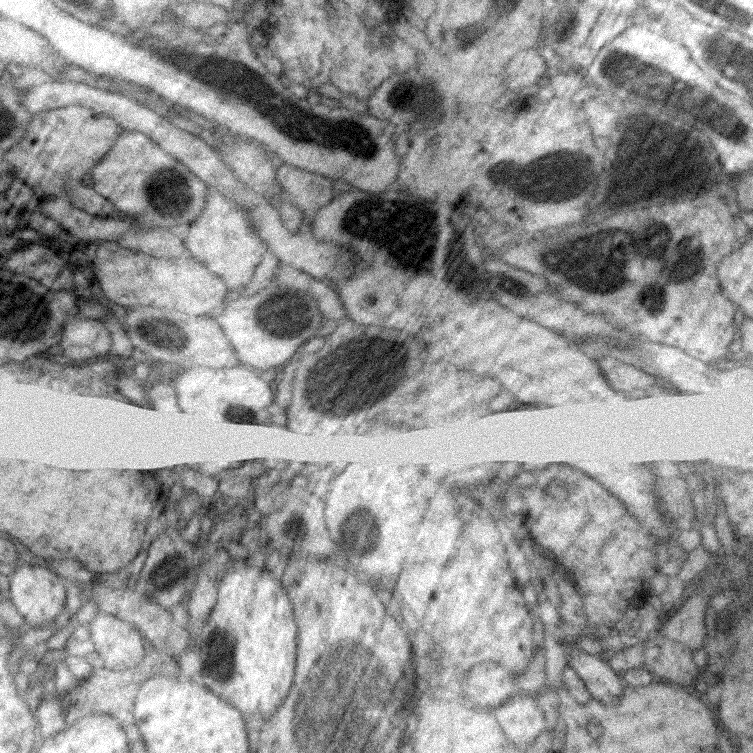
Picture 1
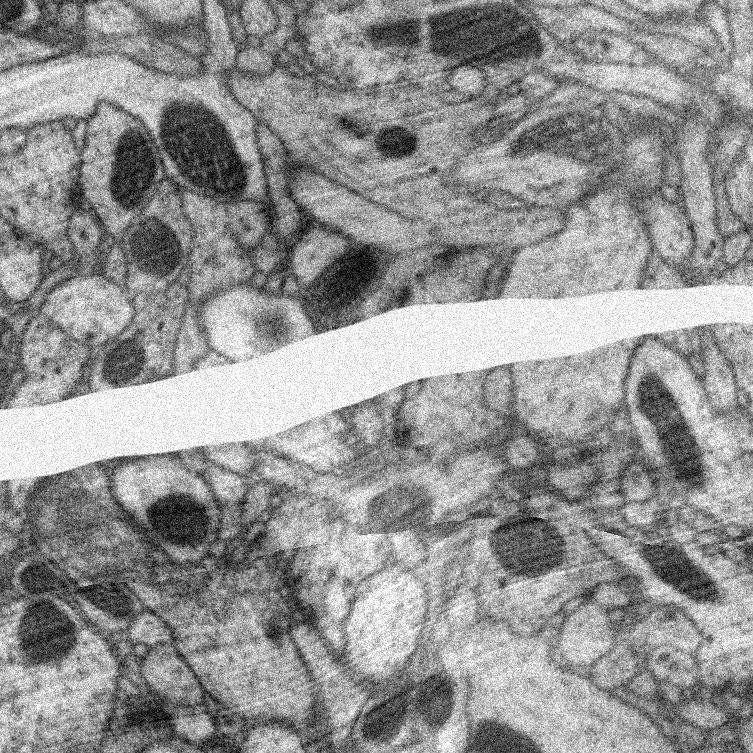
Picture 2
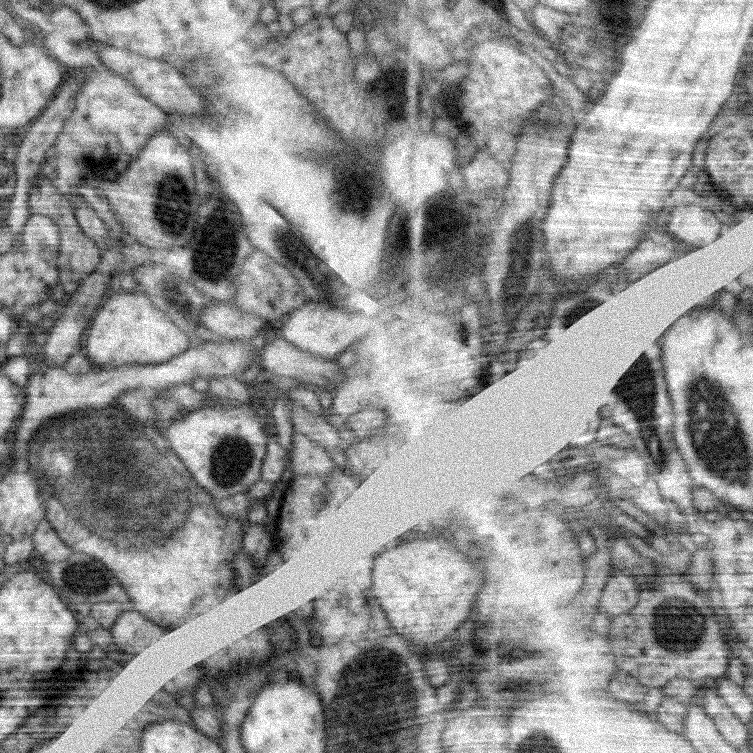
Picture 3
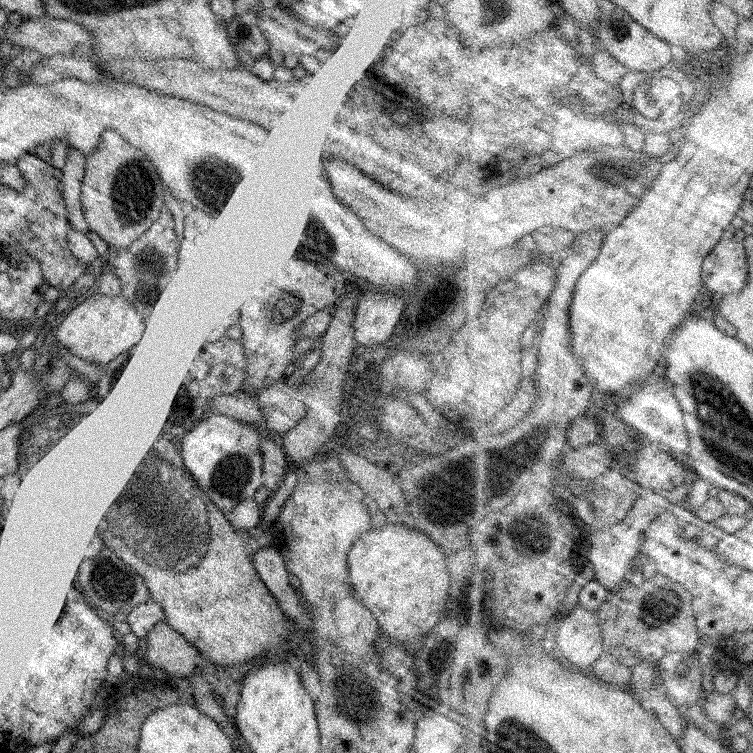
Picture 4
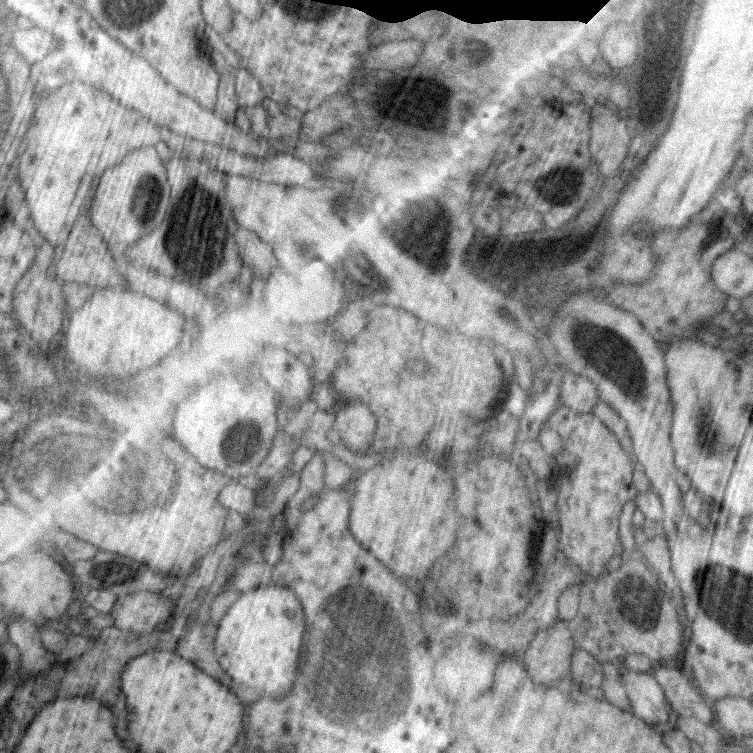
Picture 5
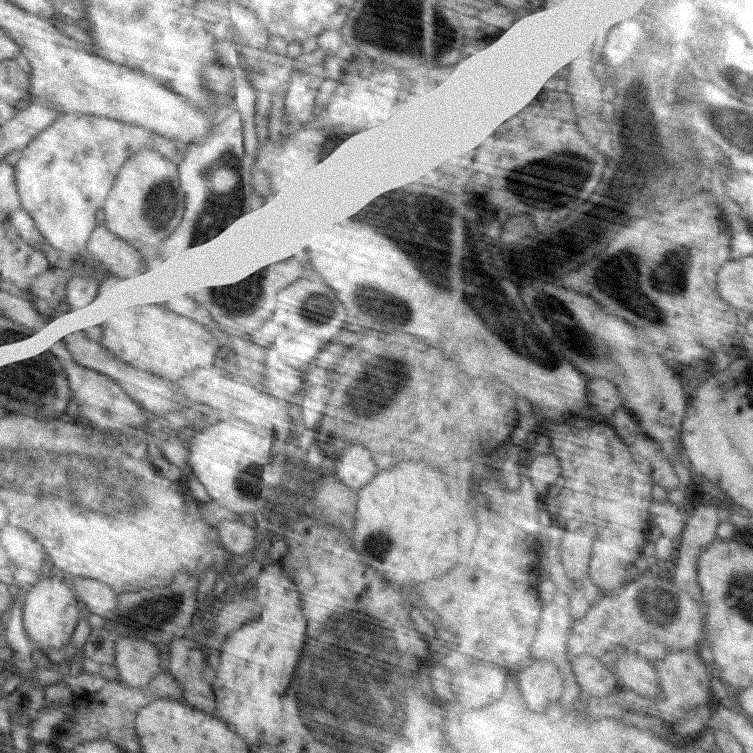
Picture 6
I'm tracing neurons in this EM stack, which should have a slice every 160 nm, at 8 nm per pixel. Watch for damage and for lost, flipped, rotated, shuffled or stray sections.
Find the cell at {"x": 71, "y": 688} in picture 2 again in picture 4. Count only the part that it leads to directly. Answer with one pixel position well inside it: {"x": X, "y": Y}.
{"x": 45, "y": 661}

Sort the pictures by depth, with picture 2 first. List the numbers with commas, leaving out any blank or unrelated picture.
2, 4, 3, 5, 6, 1

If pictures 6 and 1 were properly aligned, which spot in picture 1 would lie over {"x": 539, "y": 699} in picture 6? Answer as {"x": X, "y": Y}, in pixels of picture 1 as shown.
{"x": 528, "y": 712}

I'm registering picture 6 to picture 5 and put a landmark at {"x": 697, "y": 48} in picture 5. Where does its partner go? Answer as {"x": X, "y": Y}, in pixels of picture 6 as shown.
{"x": 680, "y": 29}

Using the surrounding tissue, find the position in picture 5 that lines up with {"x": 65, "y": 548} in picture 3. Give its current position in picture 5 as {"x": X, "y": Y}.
{"x": 77, "y": 541}

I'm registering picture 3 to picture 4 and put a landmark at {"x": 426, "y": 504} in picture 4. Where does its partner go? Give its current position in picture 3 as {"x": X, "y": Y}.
{"x": 447, "y": 541}

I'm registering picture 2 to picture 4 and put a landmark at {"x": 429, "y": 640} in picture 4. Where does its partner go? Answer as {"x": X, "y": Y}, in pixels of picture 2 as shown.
{"x": 418, "y": 655}

